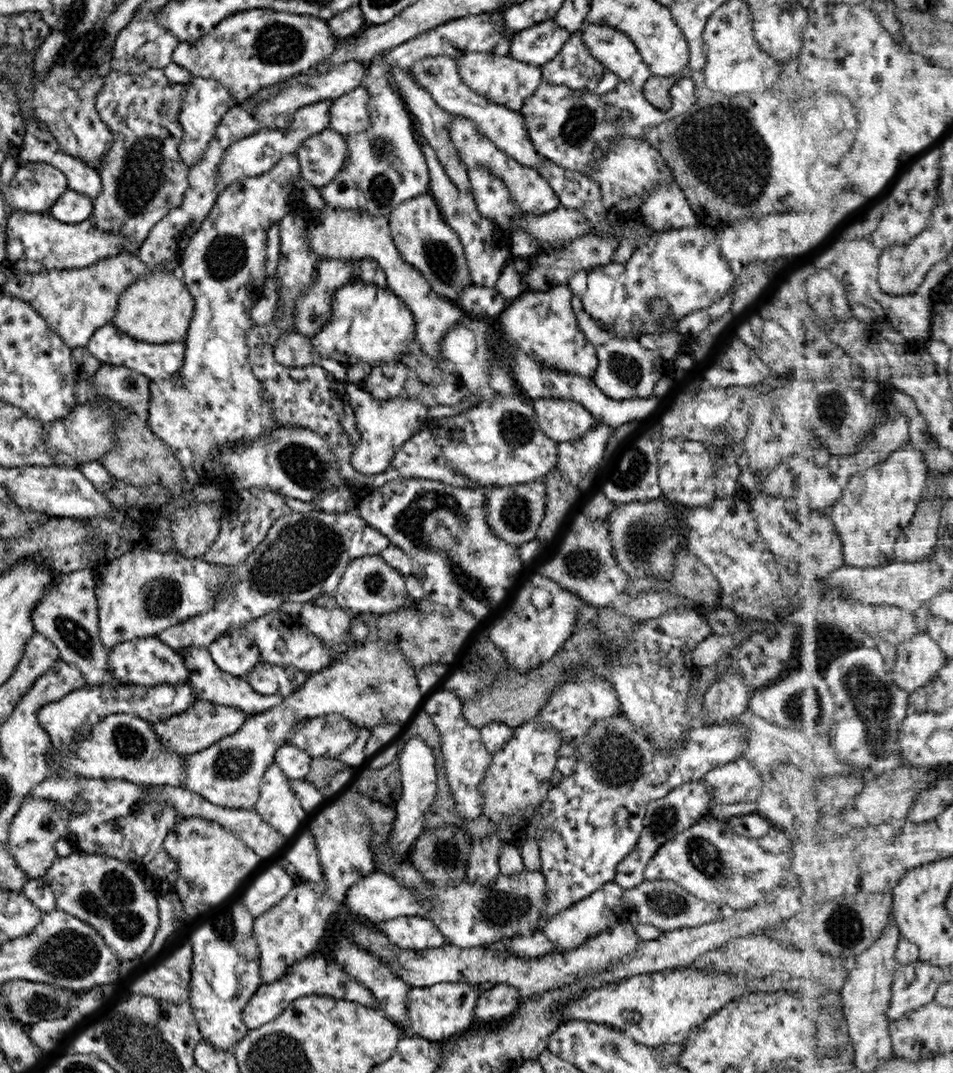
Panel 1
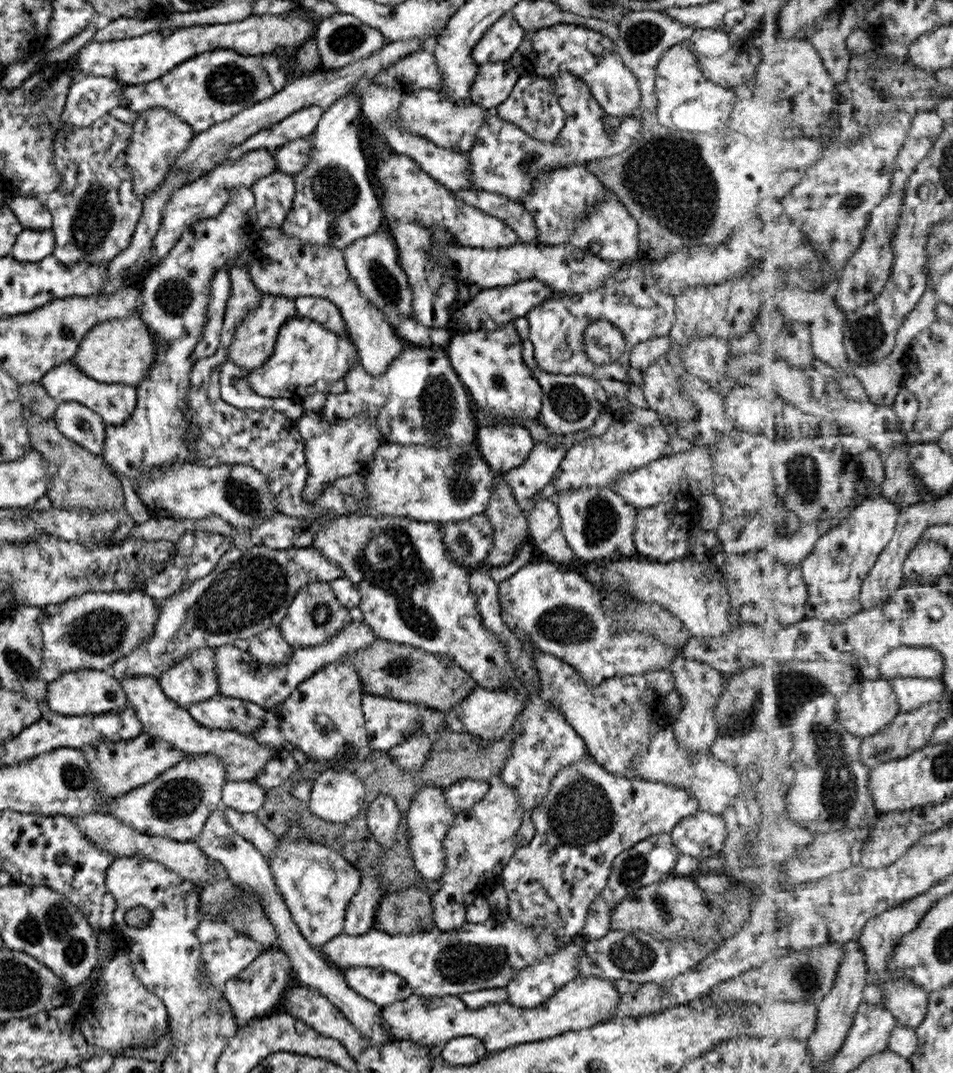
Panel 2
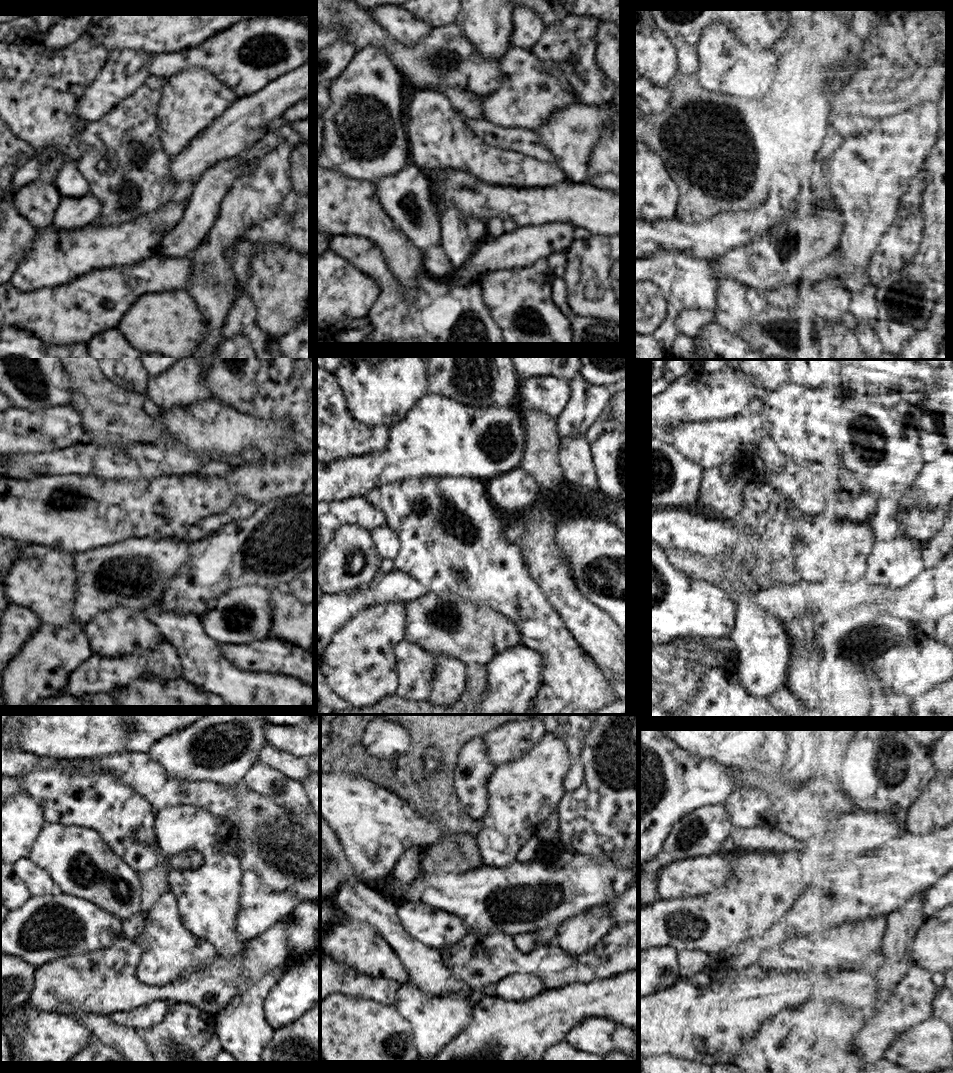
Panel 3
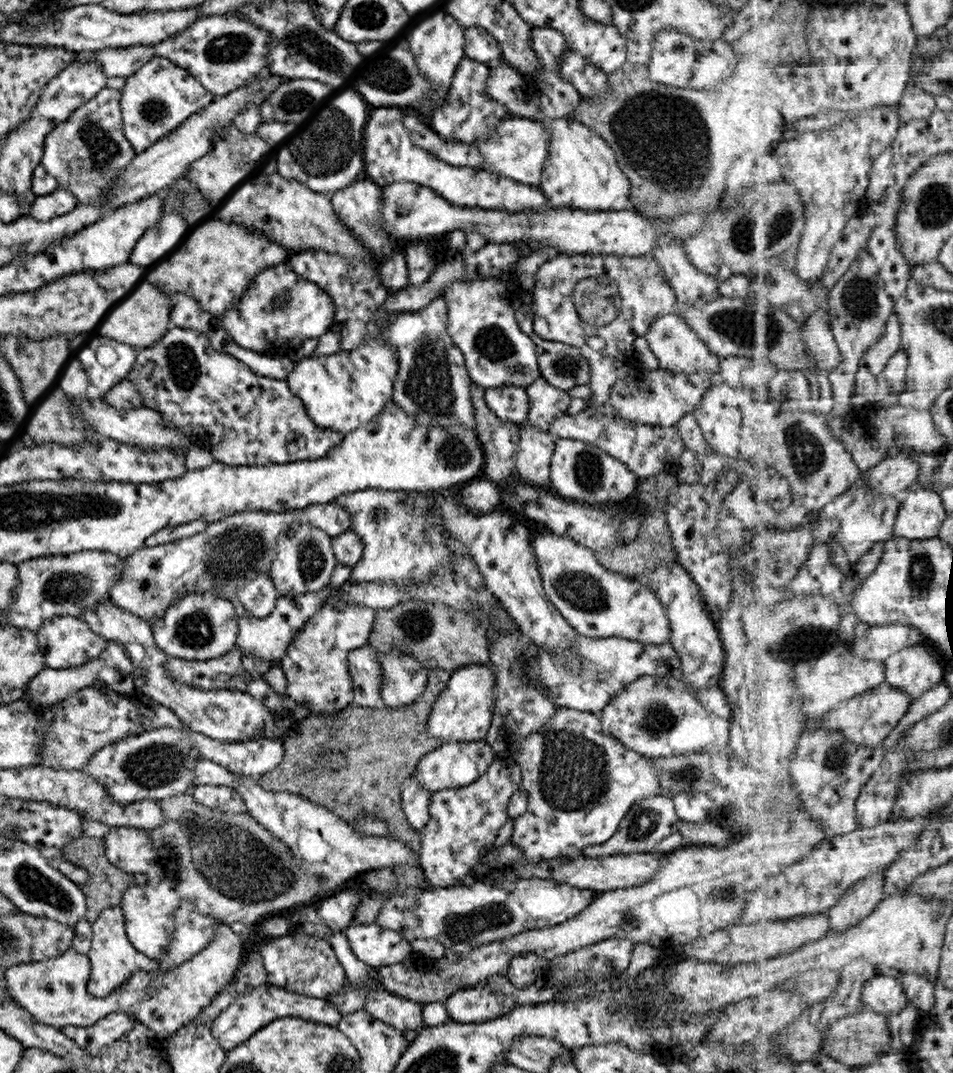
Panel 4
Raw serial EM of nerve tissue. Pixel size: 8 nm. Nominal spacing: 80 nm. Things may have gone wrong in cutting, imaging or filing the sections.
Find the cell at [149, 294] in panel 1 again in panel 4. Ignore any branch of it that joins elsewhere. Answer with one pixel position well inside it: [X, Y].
[131, 311]

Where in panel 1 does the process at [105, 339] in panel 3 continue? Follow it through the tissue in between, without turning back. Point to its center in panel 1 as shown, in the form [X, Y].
[108, 346]

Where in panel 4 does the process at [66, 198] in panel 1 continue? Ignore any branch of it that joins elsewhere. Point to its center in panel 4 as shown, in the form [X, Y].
[60, 203]

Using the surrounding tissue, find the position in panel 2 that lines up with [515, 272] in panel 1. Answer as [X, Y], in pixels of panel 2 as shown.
[461, 309]

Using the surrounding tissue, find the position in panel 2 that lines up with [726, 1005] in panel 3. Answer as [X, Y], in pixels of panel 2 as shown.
[676, 1035]

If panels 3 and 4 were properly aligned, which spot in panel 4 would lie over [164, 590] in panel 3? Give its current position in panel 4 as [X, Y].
[112, 603]

